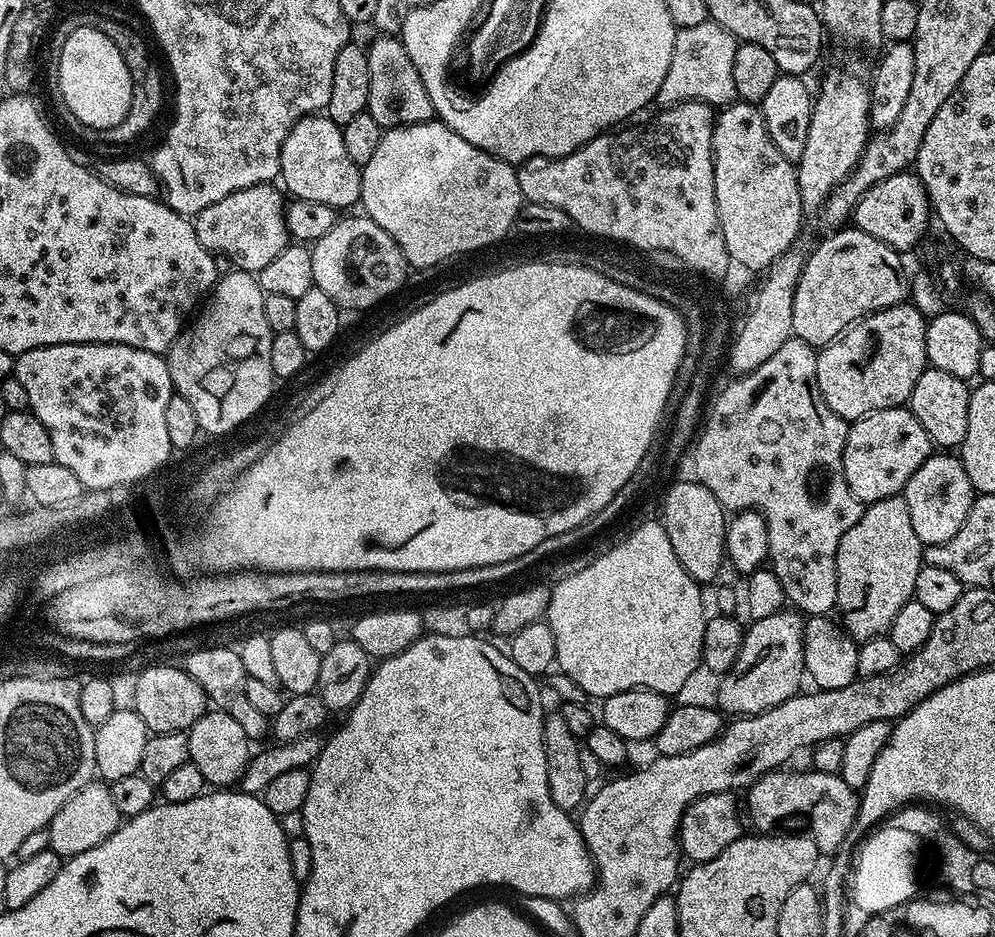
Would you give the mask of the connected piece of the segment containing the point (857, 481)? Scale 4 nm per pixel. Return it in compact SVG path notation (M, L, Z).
M907 407L878 410L871 412L869 416L863 416L861 420L851 421L844 447L844 473L850 486L850 494L854 494L854 498L858 498L865 506L882 498L901 495L904 487L908 485L908 480L918 470L918 466L922 466L922 462L926 462L933 452L934 445L930 434L922 430L922 422L918 422L918 418L914 418L914 414Z

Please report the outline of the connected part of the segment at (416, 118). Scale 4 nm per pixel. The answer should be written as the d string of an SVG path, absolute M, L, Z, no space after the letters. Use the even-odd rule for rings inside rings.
M377 35L375 39L366 48L370 62L370 98L367 112L372 115L374 122L387 130L433 119L434 104L430 100L430 94L426 94L422 78L418 78L418 70L414 70L414 62L410 62L410 54L406 54L404 43L396 36Z

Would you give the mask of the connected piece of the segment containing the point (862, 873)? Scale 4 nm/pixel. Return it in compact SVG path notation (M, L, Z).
M884 824L872 830L858 852L854 872L850 878L856 883L856 898L867 911L873 910L875 914L883 915L888 912L895 903L908 901L917 895L916 872L918 870L918 855L921 847L916 844L916 838L908 832L902 832L895 824Z

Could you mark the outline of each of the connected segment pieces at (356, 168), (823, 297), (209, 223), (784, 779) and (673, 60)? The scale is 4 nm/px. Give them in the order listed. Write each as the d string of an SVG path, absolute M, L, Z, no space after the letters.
M326 114L304 116L282 142L279 179L284 180L286 192L288 187L287 195L297 200L322 202L337 210L359 205L361 171L361 165L350 162L346 154L343 127Z
M844 226L833 232L836 232L833 236L826 237L816 249L811 249L794 290L793 337L813 346L823 346L839 340L853 324L863 320L871 312L905 303L910 296L910 273L904 269L904 264L900 261L903 260L901 253L895 248L878 242L878 238L855 226Z
M272 184L250 186L222 198L222 202L214 202L214 206L206 206L194 217L198 242L217 257L225 256L233 269L260 273L290 242L284 217L286 200L277 188Z
M777 770L768 772L757 780L747 793L746 816L752 819L757 833L768 834L779 820L792 820L801 816L808 823L807 831L821 853L828 854L831 848L840 848L847 836L853 835L860 797L857 789L846 786L839 774L826 774L815 770L808 772L788 772Z
M711 18L698 26L679 29L674 38L674 54L670 54L670 70L666 70L666 78L662 78L656 100L664 106L687 100L701 100L713 106L733 103L737 99L734 90L734 50L737 43L735 36Z

